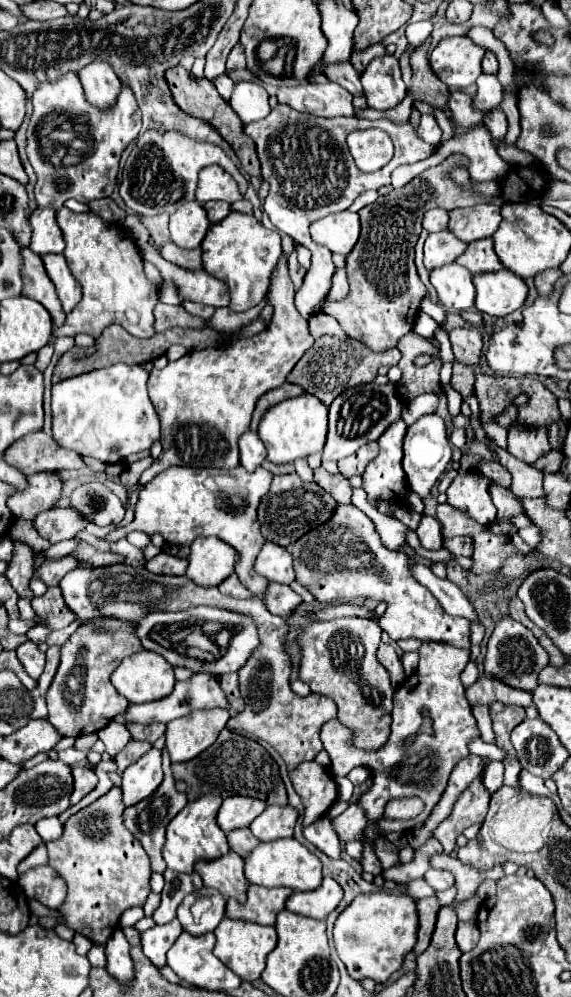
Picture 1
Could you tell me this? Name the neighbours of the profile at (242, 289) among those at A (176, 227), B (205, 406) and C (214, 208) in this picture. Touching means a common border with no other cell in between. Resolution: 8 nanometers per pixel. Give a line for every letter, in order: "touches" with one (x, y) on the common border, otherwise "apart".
A: touches (204, 235)
B: touches (272, 274)
C: touches (223, 218)

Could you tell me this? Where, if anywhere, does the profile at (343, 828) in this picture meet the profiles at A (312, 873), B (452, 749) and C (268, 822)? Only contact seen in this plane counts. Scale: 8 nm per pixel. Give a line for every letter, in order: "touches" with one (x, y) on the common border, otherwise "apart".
A: apart
B: touches (364, 812)
C: apart

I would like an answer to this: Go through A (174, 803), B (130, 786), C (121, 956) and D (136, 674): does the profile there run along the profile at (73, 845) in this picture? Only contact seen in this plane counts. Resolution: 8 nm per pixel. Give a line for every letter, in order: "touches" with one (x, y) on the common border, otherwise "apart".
A: touches (137, 839)
B: touches (122, 797)
C: touches (110, 935)
D: apart

